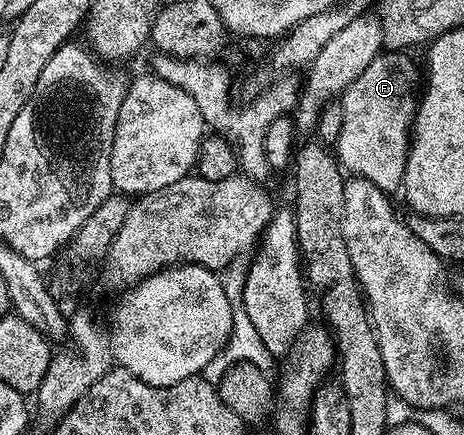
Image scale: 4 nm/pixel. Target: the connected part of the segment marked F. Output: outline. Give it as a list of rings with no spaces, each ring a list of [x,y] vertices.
[[[385,50],[342,92],[339,102],[343,106],[343,125],[335,154],[346,173],[362,176],[387,194],[404,185],[413,118],[419,103],[418,88],[419,68],[413,65],[409,54]]]

